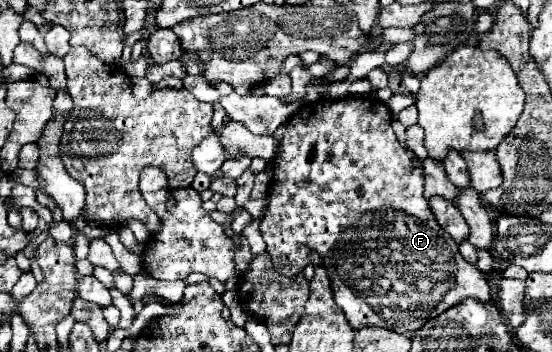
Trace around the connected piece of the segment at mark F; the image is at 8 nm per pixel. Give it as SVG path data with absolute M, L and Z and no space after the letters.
M324 98L322 104L316 102L316 104L302 106L285 124L285 127L286 133L279 145L281 152L274 160L273 180L271 180L268 188L267 195L271 196L268 197L268 212L262 220L262 224L260 224L260 232L262 232L262 238L266 240L268 254L272 258L272 264L274 264L276 272L280 272L284 276L298 276L308 264L324 266L330 280L332 280L332 284L334 284L334 288L340 290L340 292L334 292L334 296L338 300L338 306L344 310L346 320L352 326L352 330L358 330L358 328L364 328L364 326L380 326L380 328L394 330L398 334L408 334L408 332L414 332L414 330L422 328L428 320L436 318L438 314L446 312L448 308L456 306L458 302L462 302L468 296L476 296L482 302L492 300L490 286L488 286L484 274L476 266L468 264L462 258L462 254L458 250L458 244L436 222L436 218L434 218L434 214L428 206L428 200L422 194L424 192L422 162L416 158L416 176L414 176L414 154L400 146L400 142L398 142L398 138L392 130L392 114L390 114L386 104L382 104L374 98L372 98L372 104L370 104L370 98L342 98L342 100Z

